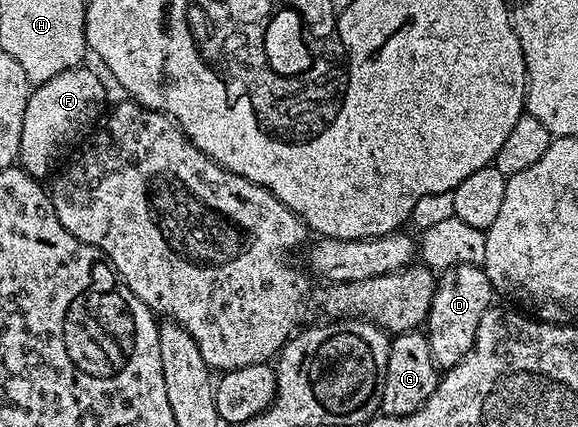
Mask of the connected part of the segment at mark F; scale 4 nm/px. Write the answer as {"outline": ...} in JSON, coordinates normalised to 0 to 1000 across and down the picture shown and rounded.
{"outline":[[[152,152],[125,157],[99,171],[88,190],[62,197],[50,215],[47,255],[40,265],[40,321],[33,321],[36,398],[66,424],[76,422],[76,410],[100,389],[99,372],[114,370],[112,351],[140,314],[149,314],[147,295],[166,290],[176,276],[180,241],[182,194]]]}

